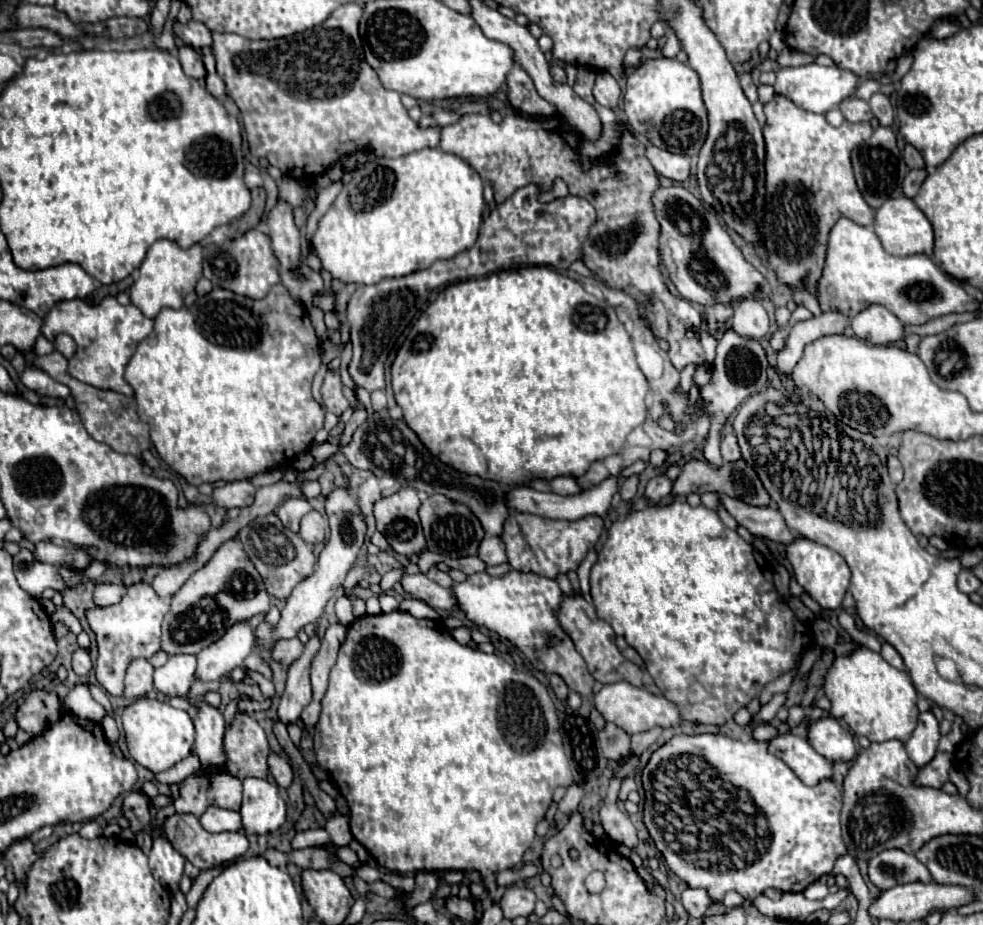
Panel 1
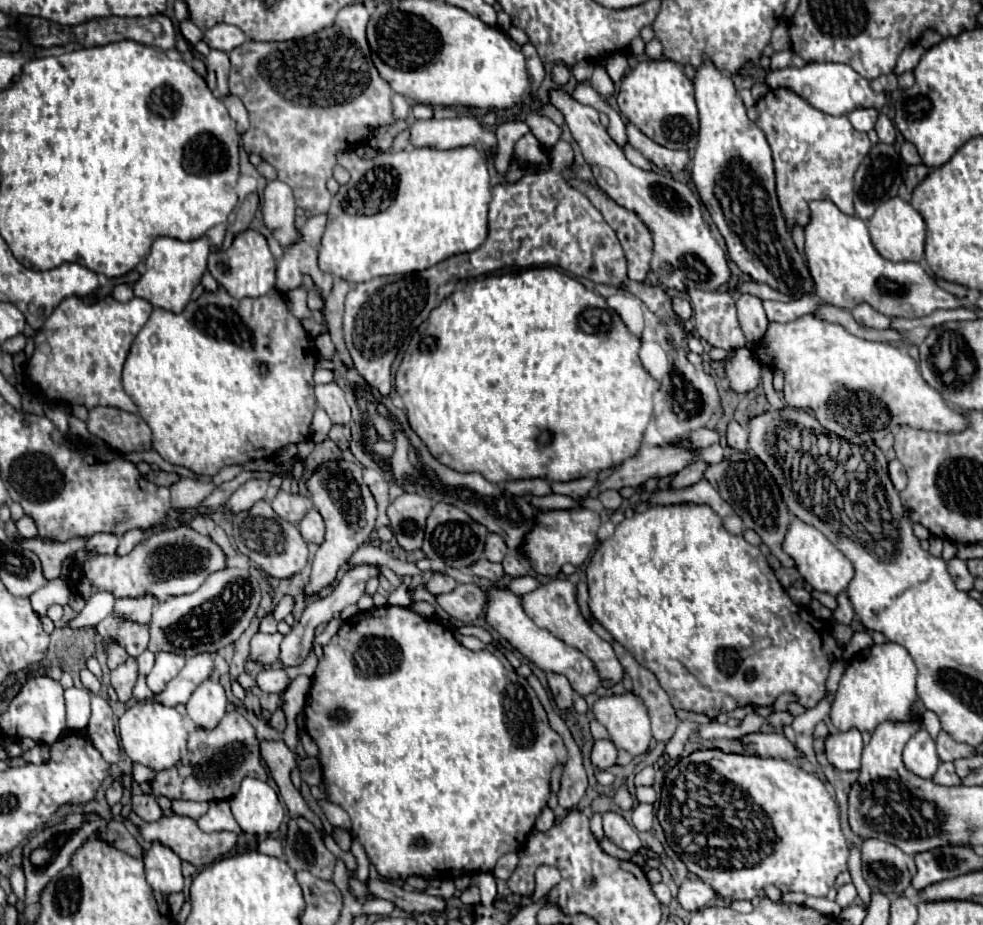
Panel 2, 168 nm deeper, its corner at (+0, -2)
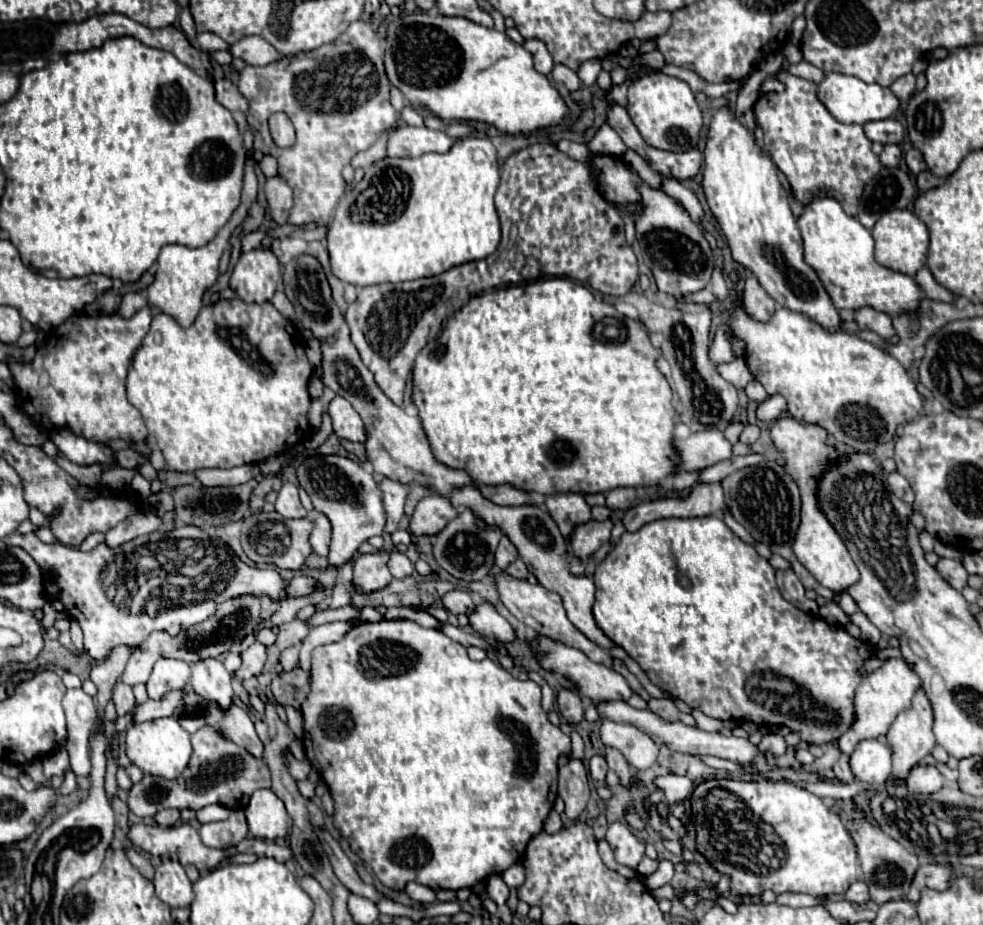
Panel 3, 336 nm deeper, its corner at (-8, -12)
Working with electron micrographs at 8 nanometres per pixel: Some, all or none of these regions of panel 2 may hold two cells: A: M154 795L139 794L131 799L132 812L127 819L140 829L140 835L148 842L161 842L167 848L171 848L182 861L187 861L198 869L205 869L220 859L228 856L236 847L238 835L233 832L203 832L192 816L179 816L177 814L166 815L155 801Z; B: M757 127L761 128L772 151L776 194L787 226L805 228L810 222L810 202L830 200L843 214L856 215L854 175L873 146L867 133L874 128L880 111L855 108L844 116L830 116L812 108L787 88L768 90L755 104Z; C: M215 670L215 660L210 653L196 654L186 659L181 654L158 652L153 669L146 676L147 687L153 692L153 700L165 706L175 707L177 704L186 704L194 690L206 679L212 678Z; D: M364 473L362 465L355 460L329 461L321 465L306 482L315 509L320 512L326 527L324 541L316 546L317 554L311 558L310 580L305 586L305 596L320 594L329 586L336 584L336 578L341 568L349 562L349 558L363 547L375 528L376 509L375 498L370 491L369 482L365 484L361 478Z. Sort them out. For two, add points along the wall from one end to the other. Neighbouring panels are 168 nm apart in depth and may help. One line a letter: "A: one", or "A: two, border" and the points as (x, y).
A: two, border (132, 812), (134, 811), (144, 821), (153, 821), (163, 814)
B: two, border (846, 115), (848, 121), (856, 129), (866, 133)
C: two, border (186, 659), (184, 666), (162, 690), (154, 695)
D: one

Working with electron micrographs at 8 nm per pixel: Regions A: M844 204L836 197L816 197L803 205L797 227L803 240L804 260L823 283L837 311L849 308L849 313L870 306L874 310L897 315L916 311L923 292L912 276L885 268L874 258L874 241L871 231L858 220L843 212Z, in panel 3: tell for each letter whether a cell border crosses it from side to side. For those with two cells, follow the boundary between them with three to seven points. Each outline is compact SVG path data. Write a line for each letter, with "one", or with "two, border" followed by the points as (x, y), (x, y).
A: one

